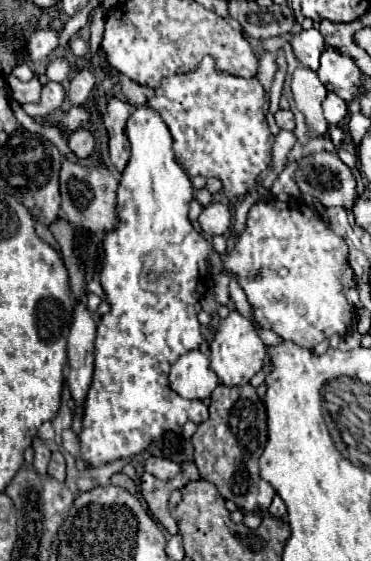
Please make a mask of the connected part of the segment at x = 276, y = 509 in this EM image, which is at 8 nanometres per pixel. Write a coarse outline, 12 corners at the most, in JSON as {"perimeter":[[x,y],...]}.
{"perimeter":[[279,496],[273,498],[269,514],[287,520],[285,504]]}

